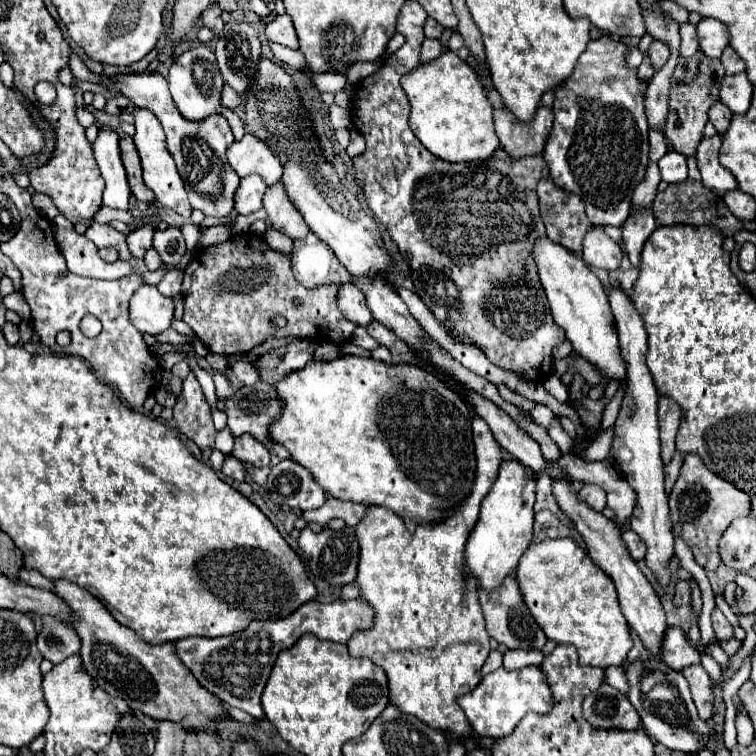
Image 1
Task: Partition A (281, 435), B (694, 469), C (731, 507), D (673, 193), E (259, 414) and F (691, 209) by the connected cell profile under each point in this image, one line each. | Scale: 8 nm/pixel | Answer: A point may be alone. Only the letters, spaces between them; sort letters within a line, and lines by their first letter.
A
B C
D F
E

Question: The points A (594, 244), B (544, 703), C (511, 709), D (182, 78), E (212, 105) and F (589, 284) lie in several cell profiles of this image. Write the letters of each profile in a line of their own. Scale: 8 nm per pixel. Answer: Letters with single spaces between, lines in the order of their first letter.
A
B C
D E
F

